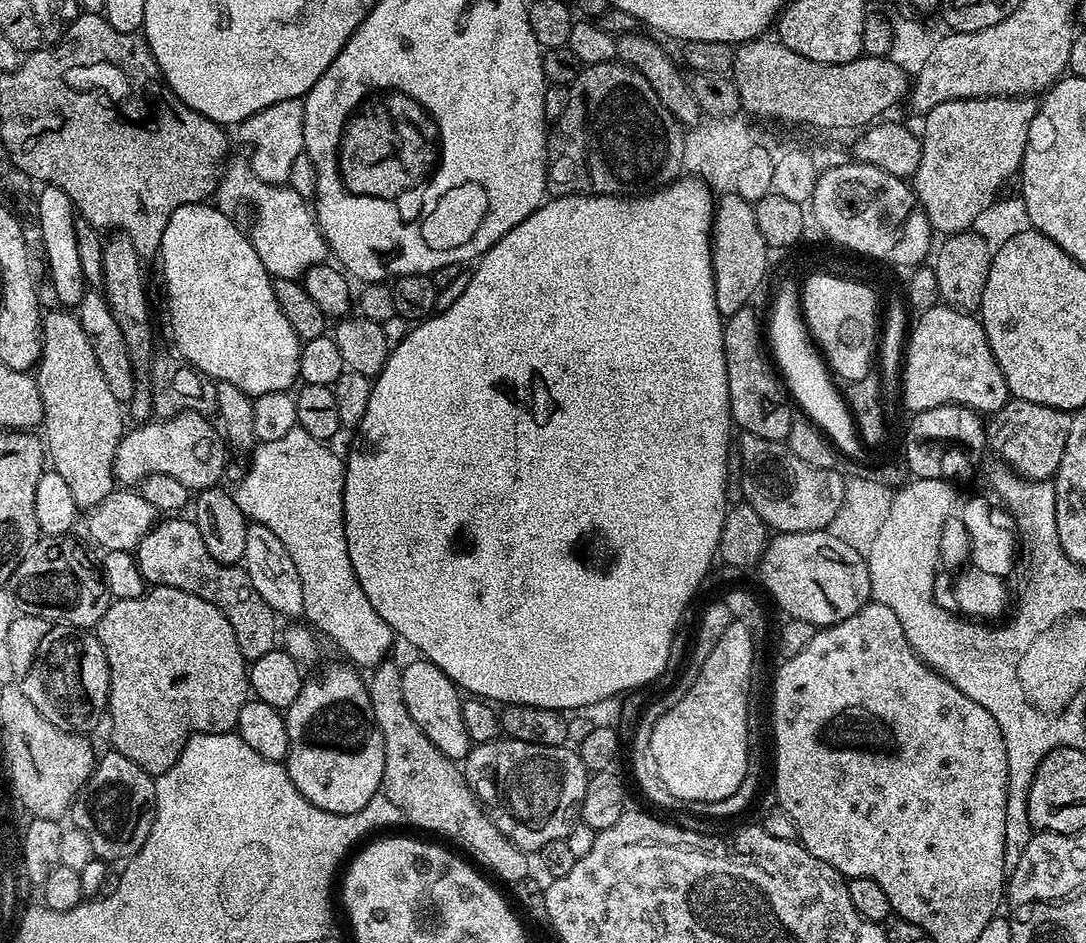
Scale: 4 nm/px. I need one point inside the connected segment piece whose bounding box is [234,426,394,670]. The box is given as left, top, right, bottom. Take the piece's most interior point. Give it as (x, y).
(294, 485)

